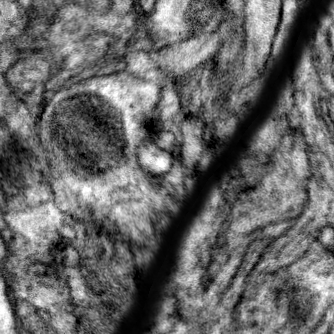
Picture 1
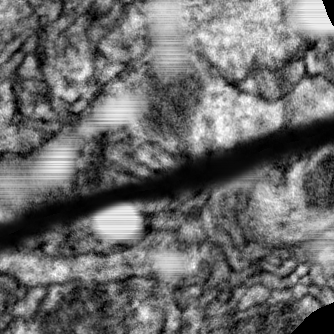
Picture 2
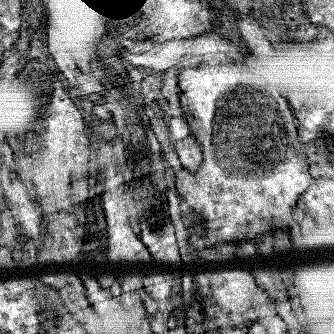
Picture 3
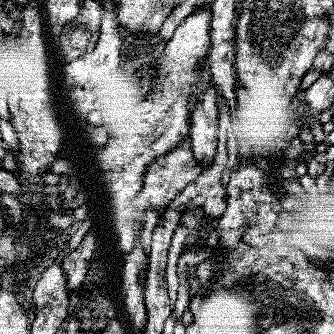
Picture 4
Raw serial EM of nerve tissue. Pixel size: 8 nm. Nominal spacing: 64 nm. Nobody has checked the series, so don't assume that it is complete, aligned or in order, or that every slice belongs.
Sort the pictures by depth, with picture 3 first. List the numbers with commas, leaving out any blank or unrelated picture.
3, 1, 2, 4

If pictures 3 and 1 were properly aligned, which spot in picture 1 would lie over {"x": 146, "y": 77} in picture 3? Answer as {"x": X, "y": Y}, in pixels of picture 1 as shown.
{"x": 195, "y": 82}

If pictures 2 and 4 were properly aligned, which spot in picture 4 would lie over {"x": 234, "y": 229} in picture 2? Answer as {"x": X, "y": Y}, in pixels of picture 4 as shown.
{"x": 259, "y": 164}

